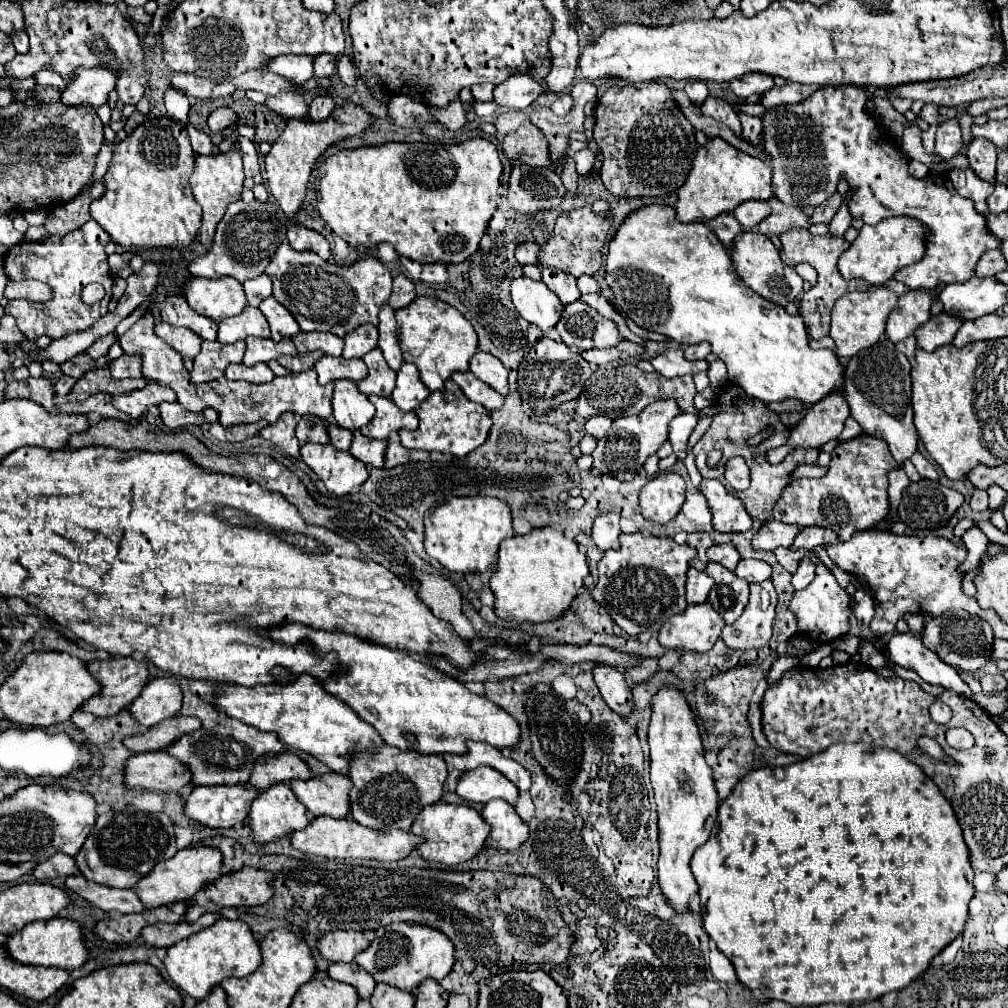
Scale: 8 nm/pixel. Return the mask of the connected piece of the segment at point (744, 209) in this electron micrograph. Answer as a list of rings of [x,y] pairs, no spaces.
[[[751,200],[751,202],[743,202],[741,206],[737,206],[733,214],[743,224],[745,230],[753,230],[763,218],[769,216],[769,206],[767,206],[767,202]]]

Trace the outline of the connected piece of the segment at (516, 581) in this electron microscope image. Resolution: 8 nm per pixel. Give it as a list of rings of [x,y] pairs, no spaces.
[[[549,526],[533,528],[525,536],[507,538],[499,546],[497,556],[491,590],[495,594],[495,614],[507,622],[545,622],[559,618],[583,588],[583,578],[589,576],[585,554],[579,552],[577,542]]]

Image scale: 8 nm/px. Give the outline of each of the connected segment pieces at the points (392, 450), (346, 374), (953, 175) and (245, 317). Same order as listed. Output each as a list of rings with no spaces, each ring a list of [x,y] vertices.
[[[387,442],[387,450],[385,450],[385,468],[393,468],[397,464],[405,464],[411,460],[427,460],[429,454],[427,452],[417,452],[417,450],[405,450],[401,444],[397,442]]]
[[[323,356],[315,364],[315,372],[319,374],[321,386],[335,382],[335,380],[353,380],[359,382],[367,374],[367,366],[363,360],[345,360],[345,358],[333,358]]]
[[[953,168],[953,170],[949,172],[949,178],[951,178],[955,190],[957,190],[961,196],[971,198],[971,200],[975,202],[975,210],[977,210],[979,214],[985,216],[985,214],[989,212],[989,210],[987,210],[987,198],[993,194],[993,188],[995,188],[993,184],[977,178],[977,176],[973,174],[973,170],[969,170],[969,168],[967,168],[967,170]]]
[[[247,306],[239,316],[225,318],[219,322],[217,340],[221,344],[233,344],[233,342],[245,340],[249,336],[269,338],[269,324],[259,308]]]

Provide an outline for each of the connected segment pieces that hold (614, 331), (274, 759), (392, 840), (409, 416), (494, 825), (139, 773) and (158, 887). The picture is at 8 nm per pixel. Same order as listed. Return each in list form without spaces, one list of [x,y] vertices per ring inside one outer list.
[[[581,300],[565,306],[557,332],[561,334],[561,340],[577,352],[591,348],[613,348],[625,340],[613,320],[601,316]]]
[[[283,752],[283,754],[267,756],[263,762],[257,762],[251,772],[249,782],[257,790],[267,790],[279,782],[309,780],[309,778],[311,778],[311,770],[307,762],[303,762],[299,756],[291,752]]]
[[[329,816],[315,818],[307,828],[293,832],[291,840],[297,850],[307,854],[319,854],[325,858],[371,858],[371,860],[383,860],[383,862],[395,862],[395,860],[407,858],[407,854],[411,854],[415,846],[423,842],[423,838],[397,828],[373,830],[373,828],[361,826],[355,820],[335,820]]]
[[[369,396],[369,400],[377,408],[377,412],[375,412],[375,418],[367,426],[361,428],[363,436],[371,436],[375,440],[387,440],[391,432],[397,432],[403,428],[417,430],[419,420],[417,420],[415,412],[401,412],[401,408],[397,408],[391,398]]]
[[[491,800],[491,802],[485,804],[481,814],[491,826],[491,834],[487,838],[487,846],[515,850],[527,840],[529,828],[519,818],[515,808],[509,806],[509,802]]]
[[[165,750],[135,754],[125,766],[125,786],[155,790],[155,792],[179,792],[191,784],[191,770]]]
[[[191,846],[185,850],[179,850],[173,858],[157,864],[151,874],[147,874],[145,878],[141,878],[135,886],[137,896],[141,898],[141,902],[145,904],[145,908],[157,908],[169,902],[181,902],[181,900],[189,900],[193,898],[193,894],[197,894],[203,886],[207,886],[209,882],[217,880],[223,872],[223,854],[219,848],[213,846]]]

